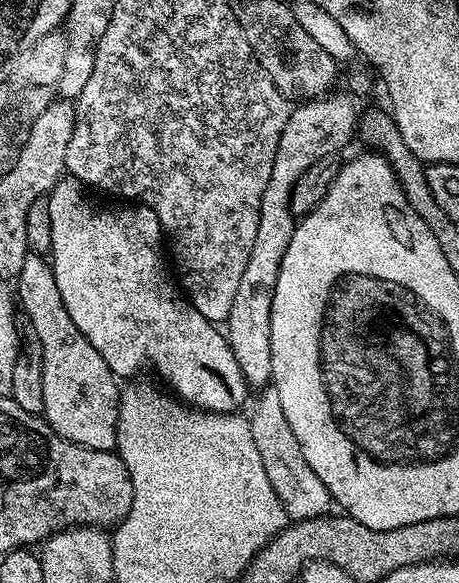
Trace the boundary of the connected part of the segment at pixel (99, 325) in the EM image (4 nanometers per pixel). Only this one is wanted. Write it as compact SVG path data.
M67 174L51 187L50 192L48 192L45 197L45 203L47 203L45 223L47 223L49 230L51 231L51 247L49 249L51 274L57 284L61 302L63 303L69 318L73 320L73 326L77 326L79 333L93 346L93 350L95 350L99 357L107 363L107 367L111 369L116 377L135 376L142 368L156 368L156 370L159 371L160 378L176 392L174 395L178 397L184 405L206 413L231 414L236 410L239 410L239 407L243 404L243 399L249 395L249 389L246 382L243 380L241 368L237 366L237 358L233 358L233 350L227 345L226 335L221 334L220 329L216 327L216 325L211 324L205 318L201 318L201 314L197 314L197 310L193 307L191 301L184 298L177 291L173 280L173 285L171 285L171 280L167 277L166 270L163 269L163 256L159 253L161 225L158 216L146 206L127 206L131 208L98 208L98 206L83 192L86 192L84 185L80 184L74 176Z

